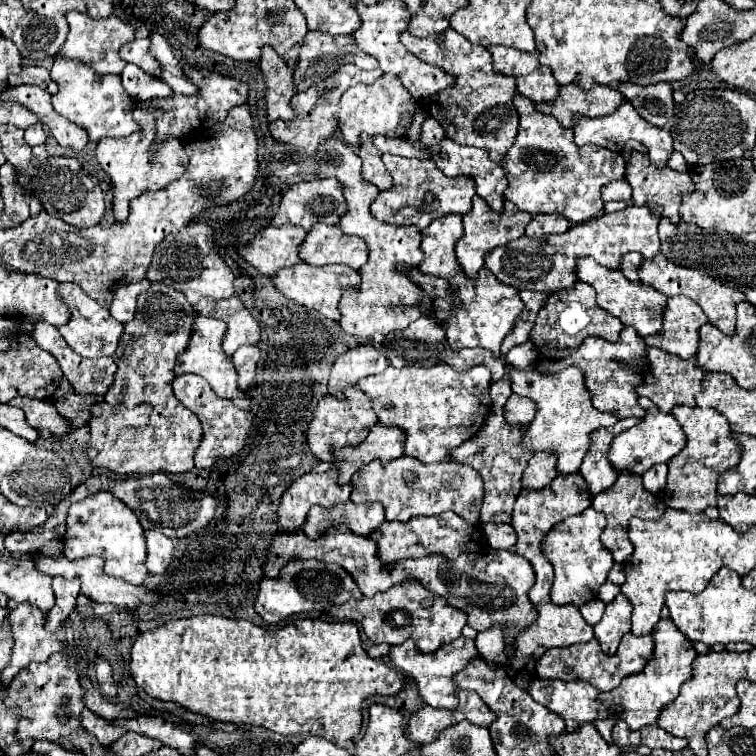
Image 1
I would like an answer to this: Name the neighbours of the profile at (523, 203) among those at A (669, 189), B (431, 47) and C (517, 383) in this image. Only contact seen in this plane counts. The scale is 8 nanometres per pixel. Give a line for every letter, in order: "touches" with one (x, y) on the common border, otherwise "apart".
A: touches (624, 170)
B: touches (517, 127)
C: apart

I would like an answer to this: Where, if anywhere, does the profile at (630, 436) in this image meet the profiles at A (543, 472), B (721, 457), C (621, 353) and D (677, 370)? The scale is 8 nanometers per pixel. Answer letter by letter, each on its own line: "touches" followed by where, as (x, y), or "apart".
A: apart
B: touches (682, 431)
C: touches (642, 407)
D: touches (654, 404)

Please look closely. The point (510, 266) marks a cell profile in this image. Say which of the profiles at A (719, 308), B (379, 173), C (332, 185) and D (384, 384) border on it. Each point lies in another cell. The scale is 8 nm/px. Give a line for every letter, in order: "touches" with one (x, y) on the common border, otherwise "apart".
A: touches (653, 257)
B: apart
C: apart
D: apart

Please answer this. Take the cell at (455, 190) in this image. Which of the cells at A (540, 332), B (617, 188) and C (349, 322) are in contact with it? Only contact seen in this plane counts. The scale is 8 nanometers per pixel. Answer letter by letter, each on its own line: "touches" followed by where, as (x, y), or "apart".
A: apart
B: apart
C: touches (385, 221)

